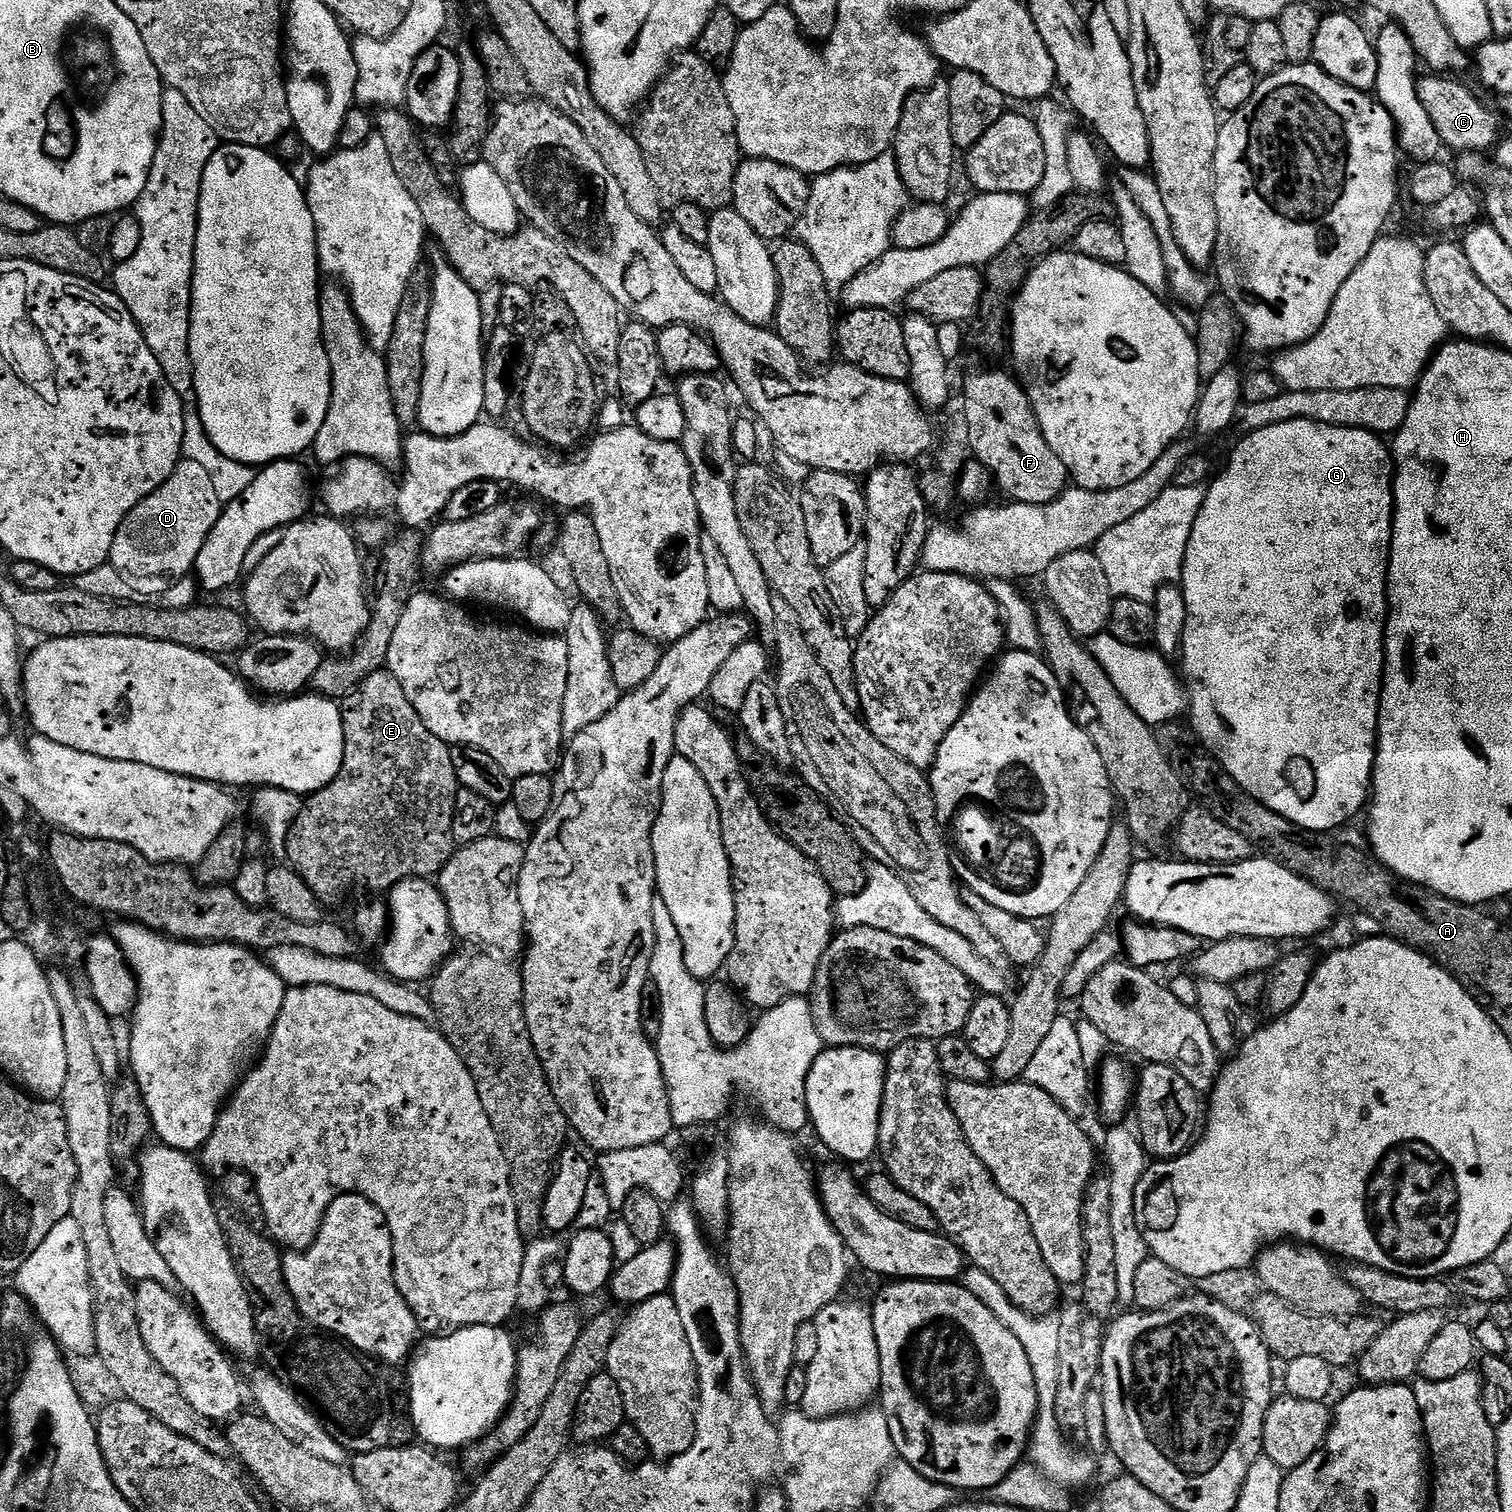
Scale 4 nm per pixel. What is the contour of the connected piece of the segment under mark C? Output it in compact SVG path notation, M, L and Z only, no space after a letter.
M1424 74L1417 79L1418 98L1422 98L1422 107L1434 122L1434 130L1438 130L1438 138L1442 138L1445 149L1453 153L1478 152L1481 154L1495 149L1502 139L1500 120L1467 88L1459 84L1459 79L1449 78L1444 74Z

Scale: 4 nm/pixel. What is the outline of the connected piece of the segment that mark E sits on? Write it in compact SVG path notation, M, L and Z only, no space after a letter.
M387 670L370 674L358 690L342 701L344 761L338 774L322 790L304 800L304 808L292 823L286 860L314 890L321 905L336 904L355 888L387 893L404 880L436 878L454 851L452 815L456 801L456 775L452 748L430 734L406 698L398 678Z

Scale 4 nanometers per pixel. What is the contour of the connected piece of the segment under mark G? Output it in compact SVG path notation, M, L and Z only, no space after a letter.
M1295 420L1294 422L1278 422L1278 426L1266 426L1266 430L1254 430L1253 432L1241 435L1241 440L1237 442L1236 449L1232 452L1232 457L1228 460L1228 465L1219 472L1218 475L1207 485L1205 501L1198 512L1197 520L1194 522L1193 532L1190 534L1188 548L1185 550L1185 564L1182 579L1184 597L1186 598L1186 630L1184 631L1184 643L1182 645L1182 657L1184 656L1184 684L1188 687L1188 700L1184 697L1184 688L1180 685L1180 680L1176 677L1176 672L1171 668L1169 661L1161 656L1159 652L1151 647L1135 648L1120 644L1118 638L1101 634L1093 636L1090 640L1090 651L1095 656L1102 670L1114 682L1114 690L1142 718L1142 722L1153 726L1164 726L1175 716L1180 716L1188 708L1188 720L1192 723L1192 728L1196 731L1195 739L1199 741L1205 752L1210 753L1213 758L1224 767L1226 774L1238 782L1246 794L1250 794L1262 806L1274 810L1282 818L1286 818L1291 824L1297 824L1305 832L1323 832L1325 834L1335 833L1343 829L1349 822L1355 821L1355 816L1365 811L1372 795L1372 771L1376 765L1376 731L1380 728L1380 691L1384 685L1384 627L1388 621L1388 559L1392 553L1392 514L1396 506L1396 500L1392 497L1392 485L1394 483L1394 457L1389 445L1381 437L1370 430L1358 430L1357 428L1343 428L1342 426L1330 426L1329 424L1319 424L1309 420Z

